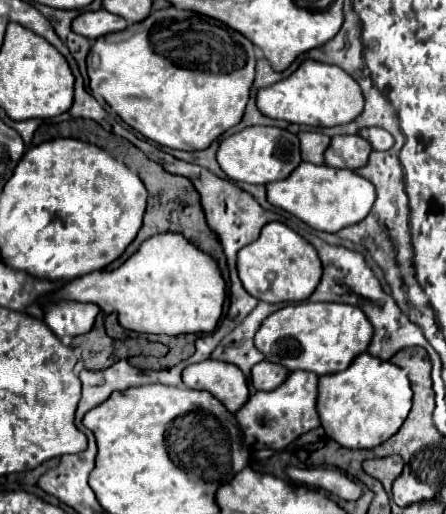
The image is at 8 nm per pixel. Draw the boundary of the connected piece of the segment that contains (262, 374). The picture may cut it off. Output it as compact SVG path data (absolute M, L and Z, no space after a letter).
M261 361L253 367L251 371L251 385L257 391L271 391L277 389L287 377L287 369L277 365L277 363L269 363L269 361Z

